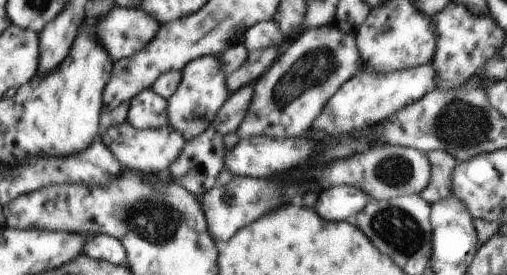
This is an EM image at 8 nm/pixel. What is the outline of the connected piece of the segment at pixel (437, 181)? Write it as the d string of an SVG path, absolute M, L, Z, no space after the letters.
M442 150L425 155L430 164L430 175L426 187L418 195L434 204L450 193L452 172L457 162L448 152Z

